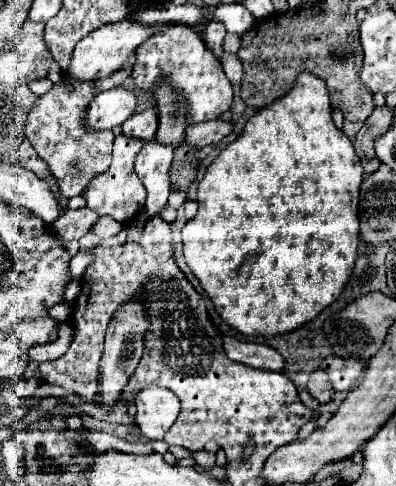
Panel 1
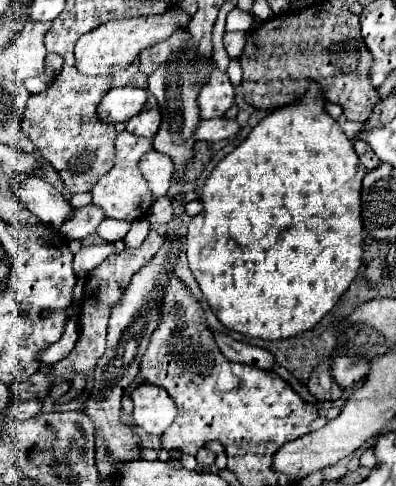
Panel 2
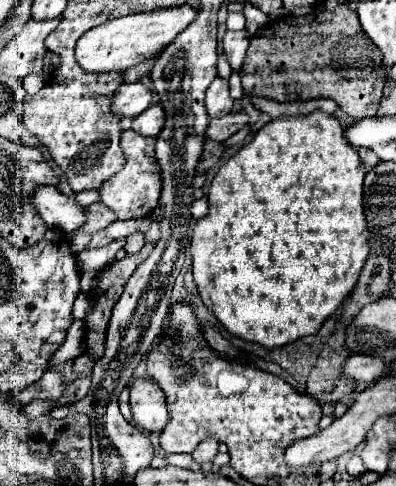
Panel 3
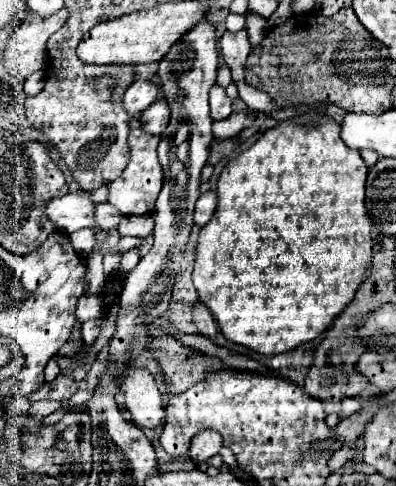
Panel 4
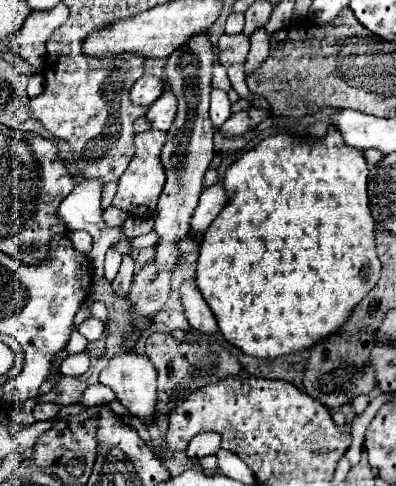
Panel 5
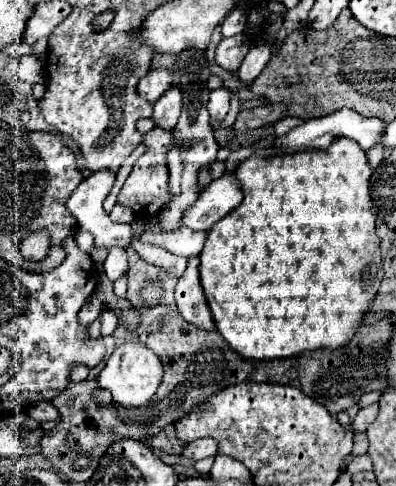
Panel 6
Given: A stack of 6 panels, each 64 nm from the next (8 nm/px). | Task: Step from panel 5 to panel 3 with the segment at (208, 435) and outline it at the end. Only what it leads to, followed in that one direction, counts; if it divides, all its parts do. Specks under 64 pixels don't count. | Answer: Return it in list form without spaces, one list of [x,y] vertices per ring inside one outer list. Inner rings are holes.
[[[208,436],[204,442],[200,442],[196,446],[196,450],[192,452],[192,458],[198,462],[198,464],[204,464],[204,462],[210,462],[218,452],[218,438],[216,436]]]

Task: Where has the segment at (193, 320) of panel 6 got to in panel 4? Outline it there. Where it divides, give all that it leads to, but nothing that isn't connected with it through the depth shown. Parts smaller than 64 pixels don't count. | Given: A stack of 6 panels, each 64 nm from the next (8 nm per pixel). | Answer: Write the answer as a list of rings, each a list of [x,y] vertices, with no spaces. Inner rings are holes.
[[[196,302],[194,304],[194,310],[192,310],[192,318],[194,318],[194,324],[198,328],[198,334],[214,340],[214,316],[210,314],[210,310],[202,304],[202,302]]]

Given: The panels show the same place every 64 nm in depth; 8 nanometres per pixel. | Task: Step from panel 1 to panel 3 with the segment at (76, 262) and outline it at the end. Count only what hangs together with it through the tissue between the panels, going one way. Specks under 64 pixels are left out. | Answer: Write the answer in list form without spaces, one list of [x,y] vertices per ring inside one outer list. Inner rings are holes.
[[[112,242],[112,244],[104,246],[104,248],[96,248],[96,250],[88,248],[88,250],[84,250],[84,252],[78,254],[78,266],[80,266],[82,272],[94,270],[94,268],[104,268],[104,264],[108,260],[112,260],[118,254],[118,250],[122,250],[118,246],[118,242]]]

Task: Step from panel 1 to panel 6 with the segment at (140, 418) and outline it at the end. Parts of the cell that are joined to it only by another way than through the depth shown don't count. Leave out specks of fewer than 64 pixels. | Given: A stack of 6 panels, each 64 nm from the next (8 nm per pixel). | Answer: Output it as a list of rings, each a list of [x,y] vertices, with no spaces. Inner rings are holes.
[[[130,340],[124,342],[120,346],[116,346],[116,350],[112,352],[112,356],[106,360],[100,376],[98,376],[98,384],[108,390],[114,398],[116,404],[120,406],[146,406],[148,400],[154,396],[154,392],[160,386],[162,380],[162,364],[160,358],[140,340]]]

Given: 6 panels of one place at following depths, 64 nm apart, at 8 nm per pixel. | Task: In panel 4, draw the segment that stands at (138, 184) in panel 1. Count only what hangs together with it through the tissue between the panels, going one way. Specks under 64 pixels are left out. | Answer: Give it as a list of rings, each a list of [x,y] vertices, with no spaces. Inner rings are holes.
[[[134,128],[130,132],[130,162],[126,166],[126,170],[122,172],[122,176],[118,180],[114,180],[112,184],[108,184],[110,188],[110,196],[108,196],[108,202],[112,206],[116,206],[124,216],[146,216],[146,214],[152,214],[154,212],[154,202],[158,198],[158,192],[162,188],[162,168],[160,168],[160,162],[158,162],[158,156],[156,156],[156,148],[158,148],[158,142],[160,142],[160,136],[162,134],[148,134],[140,128]]]

